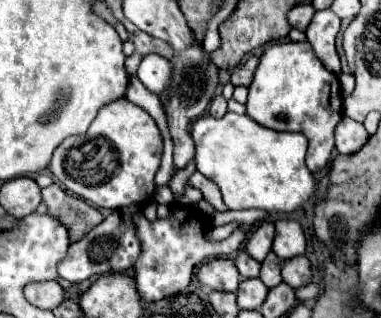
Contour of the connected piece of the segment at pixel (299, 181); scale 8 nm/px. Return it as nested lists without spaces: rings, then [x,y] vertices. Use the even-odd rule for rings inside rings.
[[[226,112],[222,118],[212,118],[210,114],[200,116],[196,122],[192,122],[190,136],[196,144],[196,156],[194,156],[196,170],[220,188],[222,200],[230,210],[262,208],[268,212],[292,212],[300,208],[314,194],[316,182],[304,164],[308,140],[302,134],[276,132],[256,124],[246,114],[240,116],[240,114]]]

